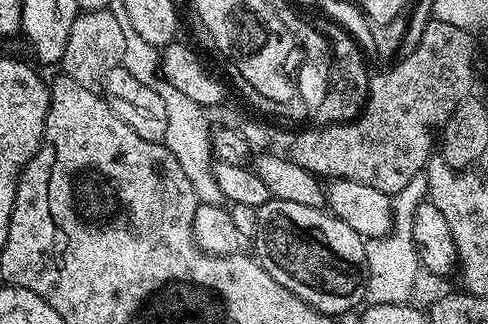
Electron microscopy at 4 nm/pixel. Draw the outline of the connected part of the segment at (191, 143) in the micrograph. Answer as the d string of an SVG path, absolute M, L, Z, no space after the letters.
M164 77L158 81L158 85L152 86L152 91L156 91L160 99L164 99L164 108L168 110L168 131L164 144L168 152L180 163L180 167L184 167L184 175L188 175L188 183L192 183L192 191L196 191L201 203L223 204L224 198L214 178L215 166L212 164L210 148L212 124L210 125L209 117L211 114L202 108L200 103L194 103L187 96L178 97L176 88L172 87Z

